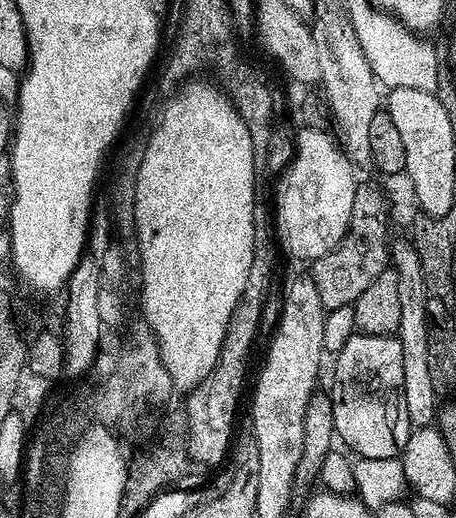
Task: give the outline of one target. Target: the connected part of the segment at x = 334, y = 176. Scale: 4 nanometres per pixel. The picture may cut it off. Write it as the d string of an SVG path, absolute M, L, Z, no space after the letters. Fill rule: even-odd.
M299 128L295 161L283 172L275 192L273 229L277 244L295 260L314 262L329 254L343 241L353 214L357 177L353 163L330 131Z

